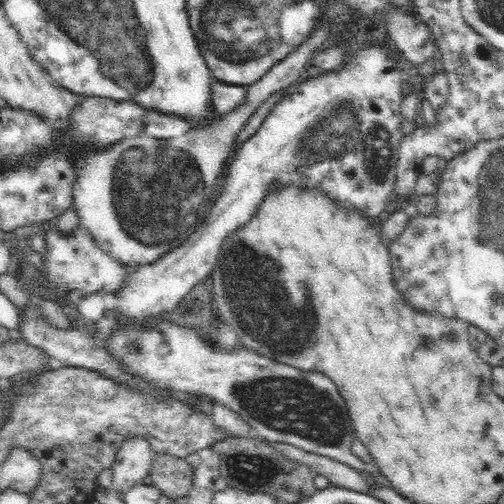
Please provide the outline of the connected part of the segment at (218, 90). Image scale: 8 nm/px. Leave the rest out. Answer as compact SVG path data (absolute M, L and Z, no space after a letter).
M211 77L210 97L214 118L233 112L246 100L246 86L232 85Z

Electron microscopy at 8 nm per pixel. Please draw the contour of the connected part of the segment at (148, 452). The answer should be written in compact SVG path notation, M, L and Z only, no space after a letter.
M133 436L122 444L111 466L111 486L121 497L127 489L142 484L142 479L150 475L154 456L150 443L144 438Z

